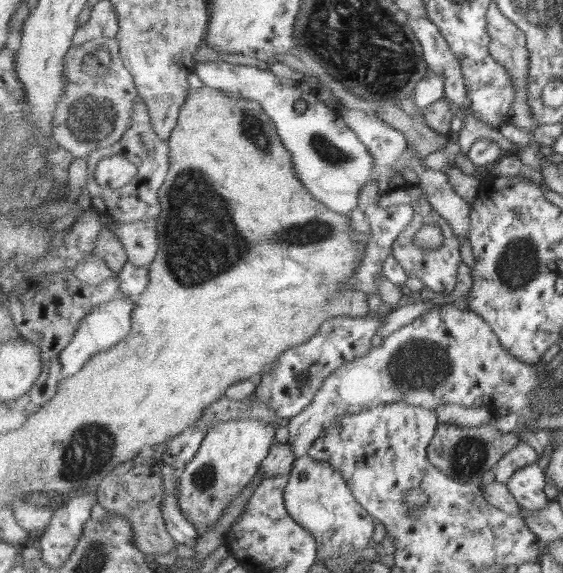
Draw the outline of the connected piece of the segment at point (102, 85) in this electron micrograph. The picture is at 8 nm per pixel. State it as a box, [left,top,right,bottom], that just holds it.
[52,37,139,159]

